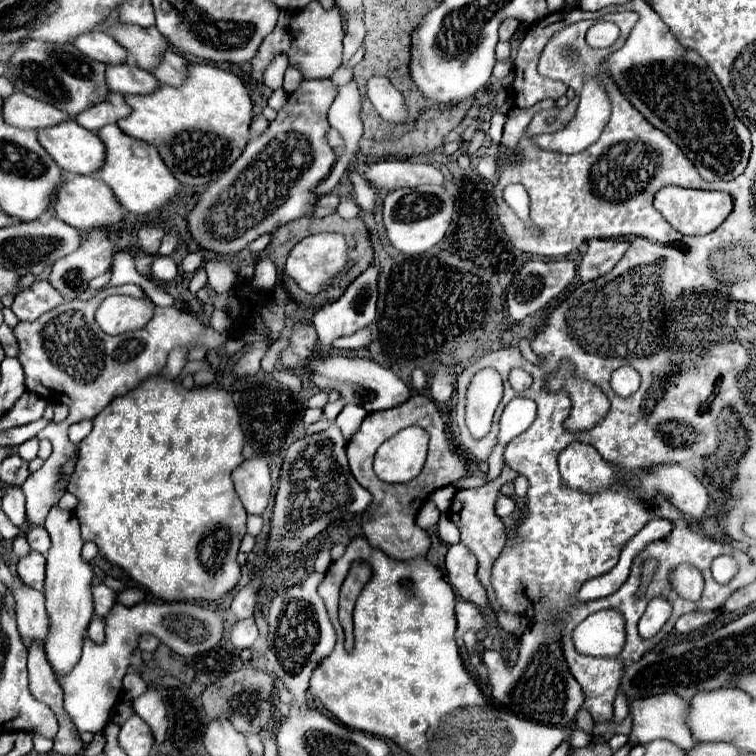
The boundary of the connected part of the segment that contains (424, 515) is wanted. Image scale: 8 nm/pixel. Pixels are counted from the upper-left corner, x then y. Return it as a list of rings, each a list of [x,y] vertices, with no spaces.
[[[425,501],[417,513],[417,525],[423,529],[429,529],[439,521],[439,515],[441,515],[439,509],[431,501]]]

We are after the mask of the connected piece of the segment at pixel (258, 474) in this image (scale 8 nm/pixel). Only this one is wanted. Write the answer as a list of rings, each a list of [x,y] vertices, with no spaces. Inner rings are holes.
[[[253,457],[233,471],[237,495],[249,515],[263,515],[271,499],[271,471],[261,457]]]

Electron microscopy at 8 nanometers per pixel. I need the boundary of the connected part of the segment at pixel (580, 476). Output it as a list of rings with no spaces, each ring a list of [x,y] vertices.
[[[573,441],[559,453],[559,471],[567,487],[595,493],[607,489],[617,479],[617,469],[601,459],[587,443]]]

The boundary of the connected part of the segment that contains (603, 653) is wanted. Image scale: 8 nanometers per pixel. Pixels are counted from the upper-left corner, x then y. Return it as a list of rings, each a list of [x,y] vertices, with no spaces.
[[[617,611],[589,615],[573,631],[575,651],[591,657],[617,657],[626,640],[625,620]]]

